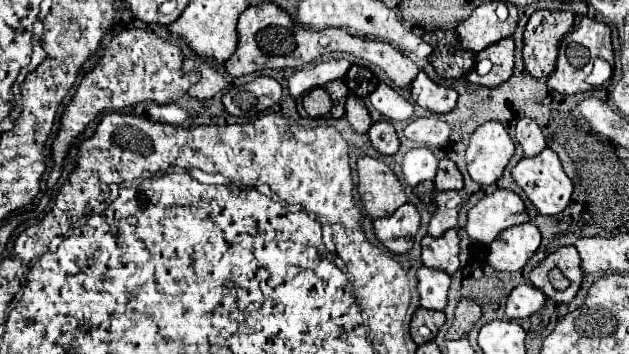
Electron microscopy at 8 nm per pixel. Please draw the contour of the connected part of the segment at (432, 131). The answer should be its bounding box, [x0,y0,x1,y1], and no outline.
[404,118,452,148]

